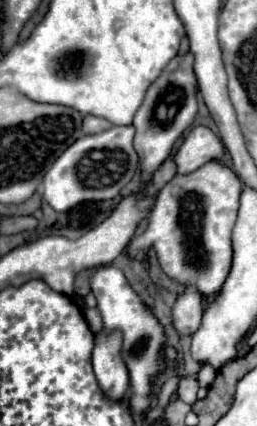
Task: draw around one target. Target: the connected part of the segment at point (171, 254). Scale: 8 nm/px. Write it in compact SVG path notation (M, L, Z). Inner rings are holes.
M209 161L193 173L175 175L159 193L143 239L153 247L163 271L183 285L195 285L203 295L215 295L231 267L231 229L237 219L241 181L219 161Z

